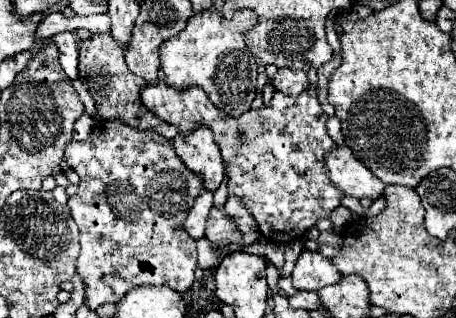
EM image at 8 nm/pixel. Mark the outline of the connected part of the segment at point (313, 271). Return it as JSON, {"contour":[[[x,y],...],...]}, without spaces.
{"contour":[[[303,249],[295,269],[291,273],[293,287],[301,291],[317,291],[325,285],[333,285],[341,279],[339,271],[329,263],[327,257],[319,255],[317,251],[307,251]]]}

